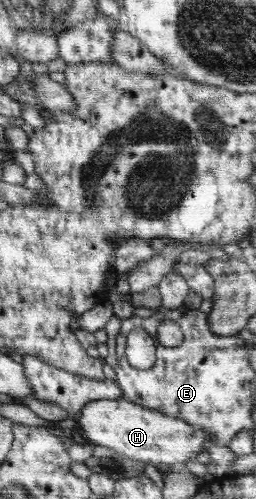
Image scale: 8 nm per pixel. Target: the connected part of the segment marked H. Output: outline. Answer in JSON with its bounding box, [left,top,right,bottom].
[77,399,209,467]

